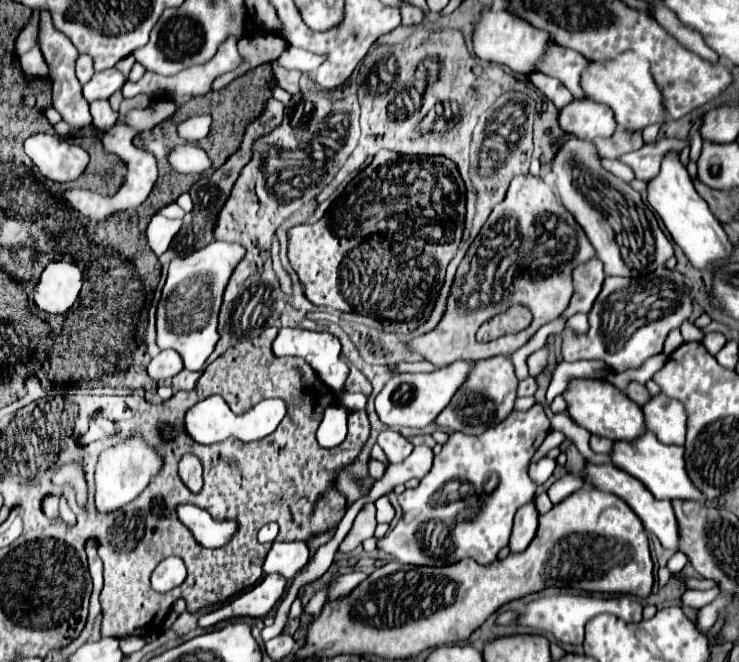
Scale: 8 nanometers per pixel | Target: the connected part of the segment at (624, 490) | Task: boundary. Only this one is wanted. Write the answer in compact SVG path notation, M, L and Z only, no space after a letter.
M586 464L586 472L592 476L592 482L596 484L596 488L600 488L602 492L614 492L616 496L620 496L636 512L636 516L642 520L644 528L650 534L654 534L666 550L672 550L672 552L680 550L680 526L678 526L670 500L656 500L648 492L648 488L644 488L644 484L640 484L640 480L632 480L632 476L628 476L626 472L620 472L620 468L614 468L610 464L608 466Z

